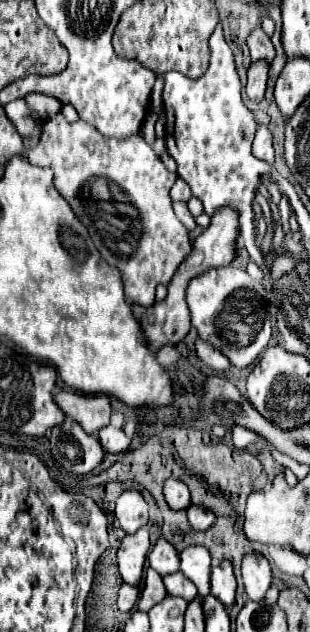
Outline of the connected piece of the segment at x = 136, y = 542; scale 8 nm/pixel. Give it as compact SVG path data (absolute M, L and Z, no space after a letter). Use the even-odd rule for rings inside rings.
M142 527L136 533L126 535L122 539L116 557L118 557L118 571L124 583L130 583L130 585L140 583L148 549L150 549L148 527Z

